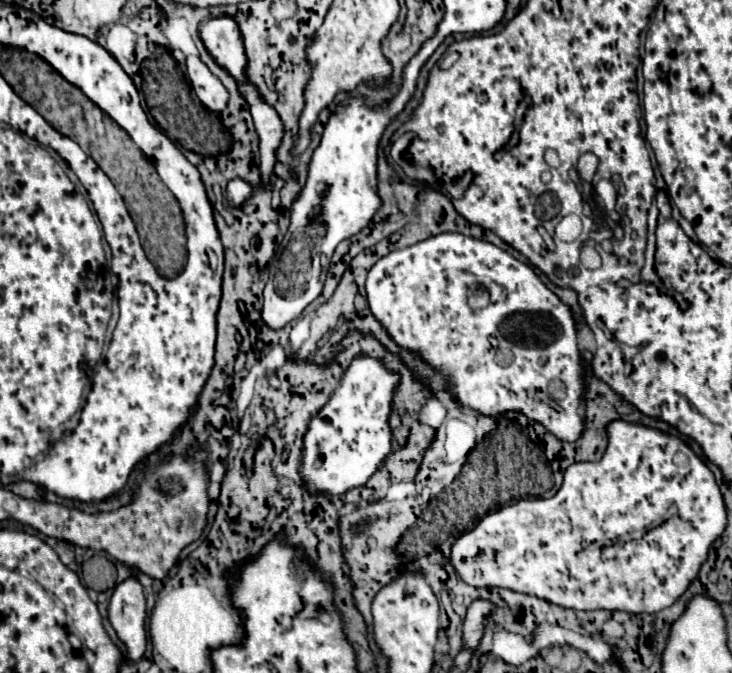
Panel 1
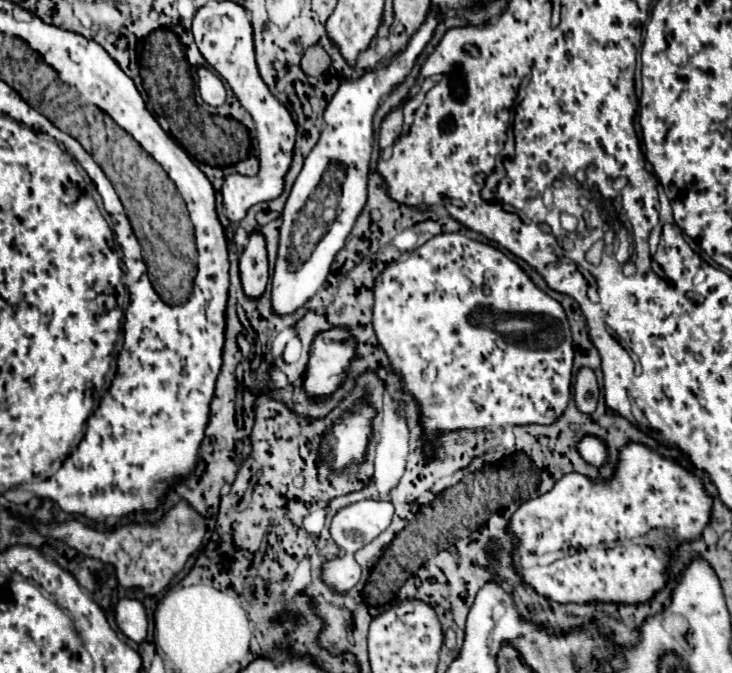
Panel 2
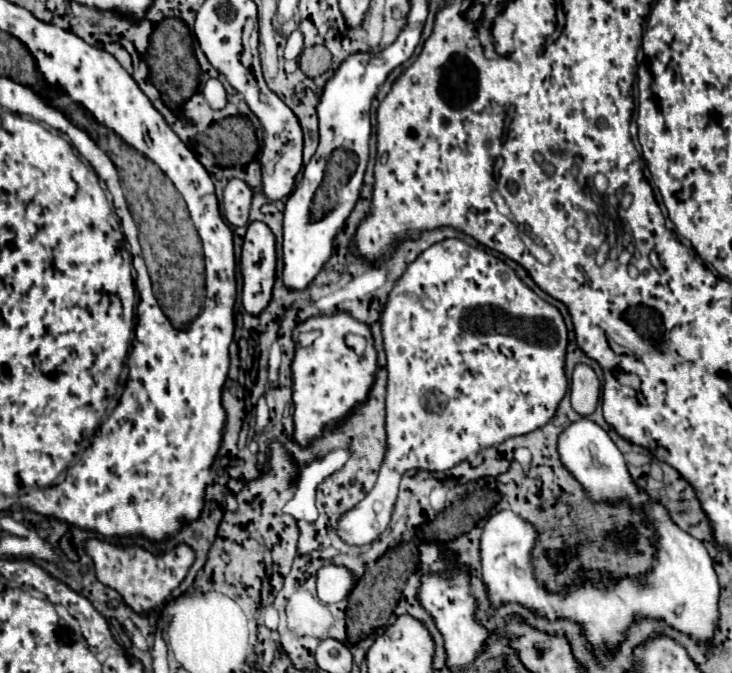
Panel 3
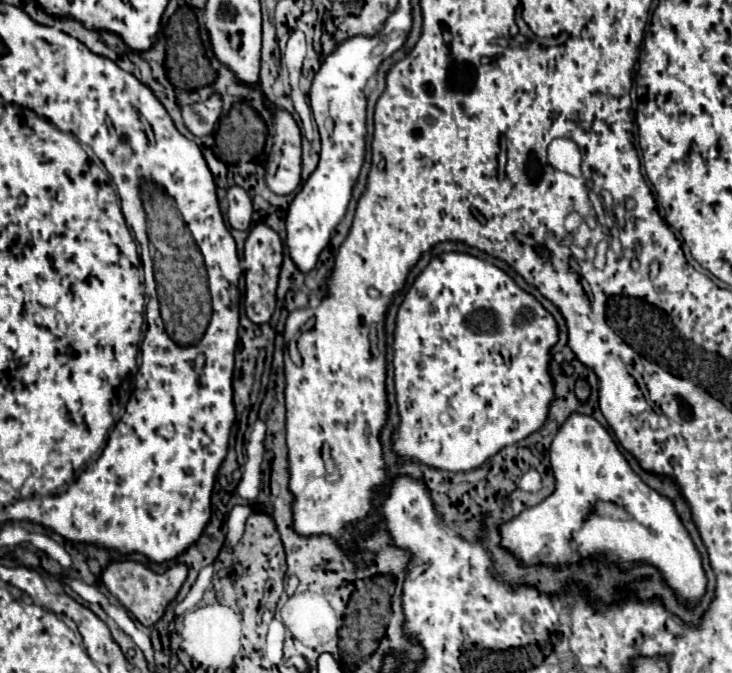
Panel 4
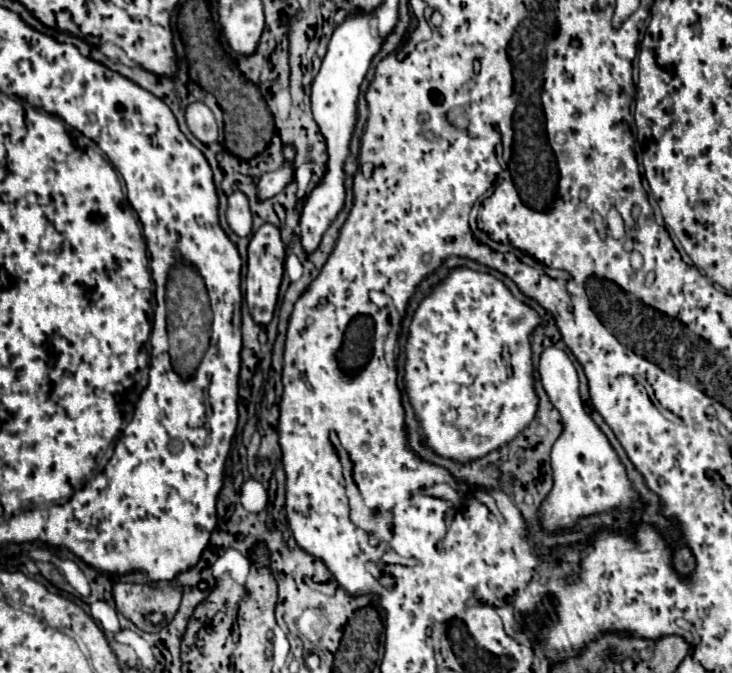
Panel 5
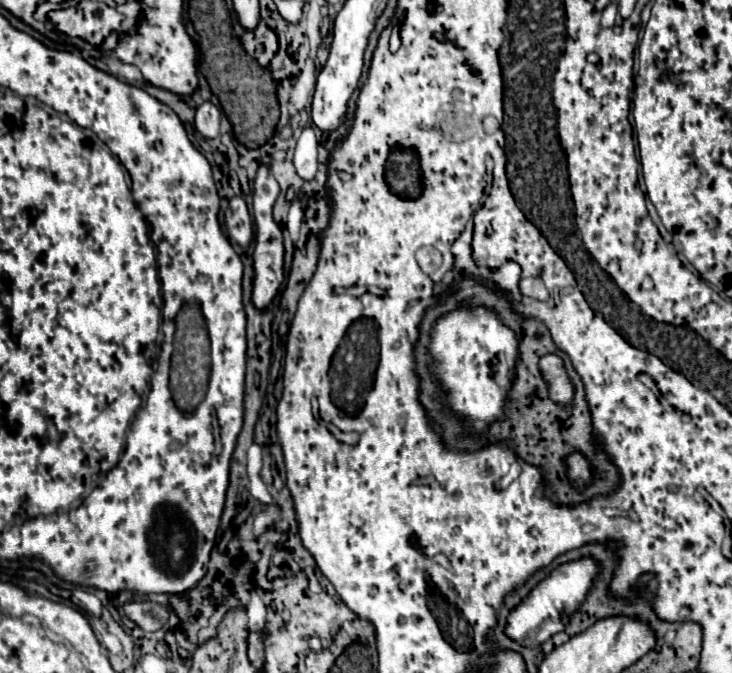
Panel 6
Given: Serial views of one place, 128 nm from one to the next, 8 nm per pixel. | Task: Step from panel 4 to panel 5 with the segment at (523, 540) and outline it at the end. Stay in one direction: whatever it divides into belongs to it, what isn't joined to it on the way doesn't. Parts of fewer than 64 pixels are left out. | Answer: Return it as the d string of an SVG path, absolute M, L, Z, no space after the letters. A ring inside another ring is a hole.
M546 348L540 356L538 372L550 402L562 414L564 422L564 432L552 448L554 488L540 506L542 526L546 530L558 530L564 526L568 528L580 516L608 512L614 508L624 510L628 506L638 506L638 496L632 492L630 480L622 476L626 474L624 466L620 464L616 452L612 450L602 430L594 424L594 420L586 414L582 406L578 392L578 376L570 358L558 348Z

